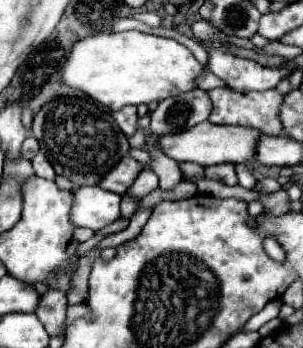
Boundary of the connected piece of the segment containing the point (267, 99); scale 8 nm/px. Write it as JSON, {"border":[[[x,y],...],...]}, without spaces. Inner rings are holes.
{"border":[[[222,87],[222,89],[210,89],[208,97],[212,101],[212,113],[208,117],[210,123],[216,123],[216,125],[248,125],[248,127],[262,129],[264,135],[282,133],[282,123],[278,121],[278,105],[282,105],[282,95],[276,89],[238,93],[238,91],[232,91],[230,87]]]}

